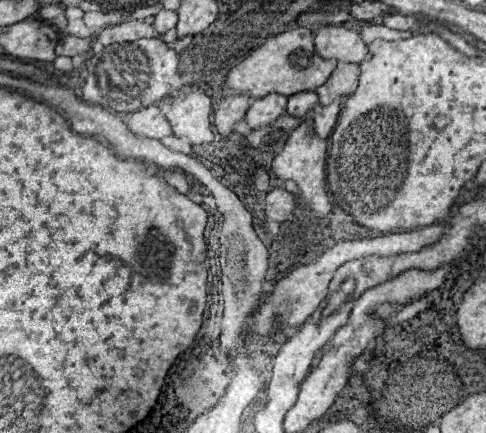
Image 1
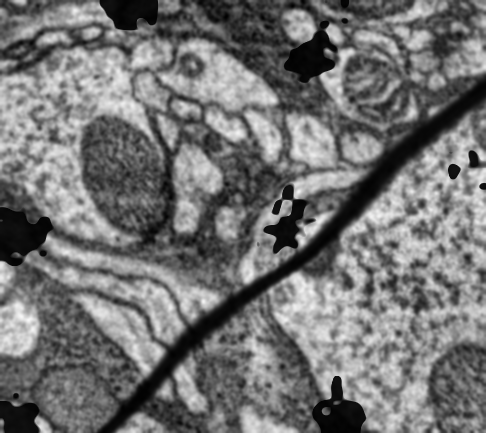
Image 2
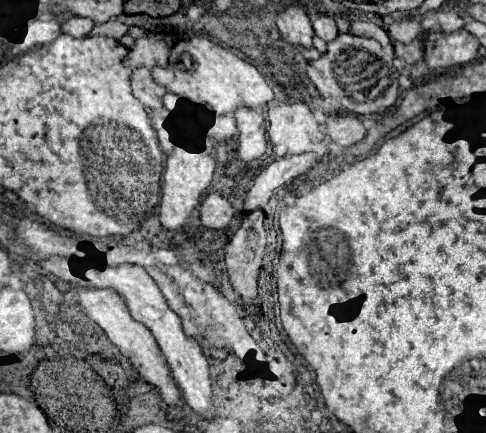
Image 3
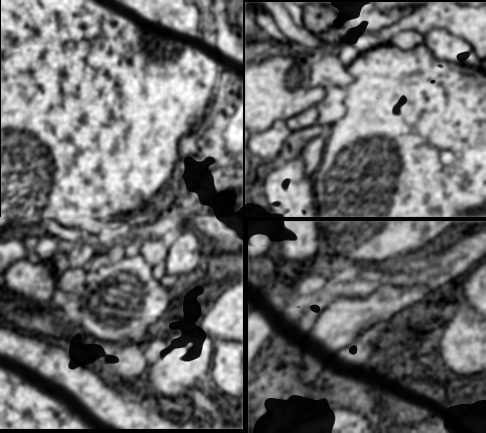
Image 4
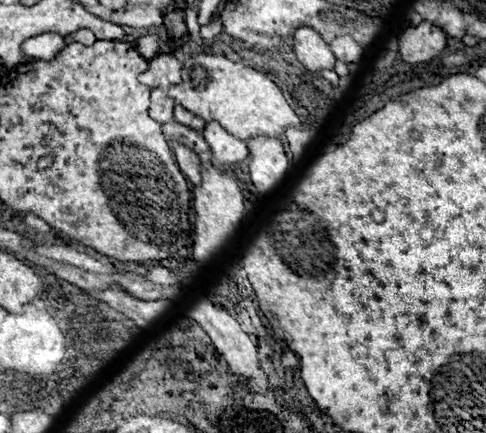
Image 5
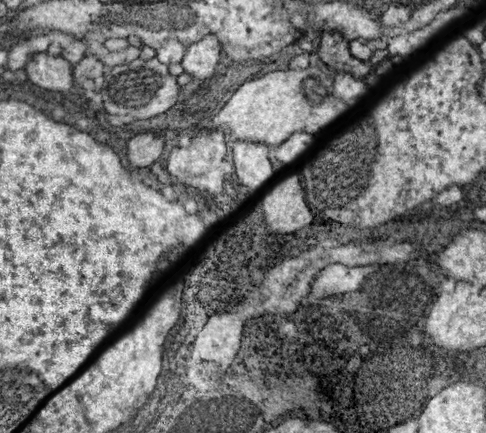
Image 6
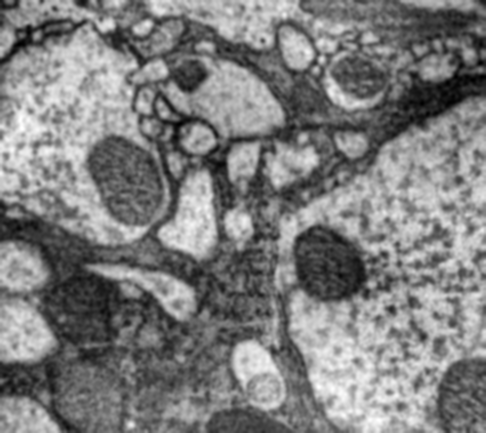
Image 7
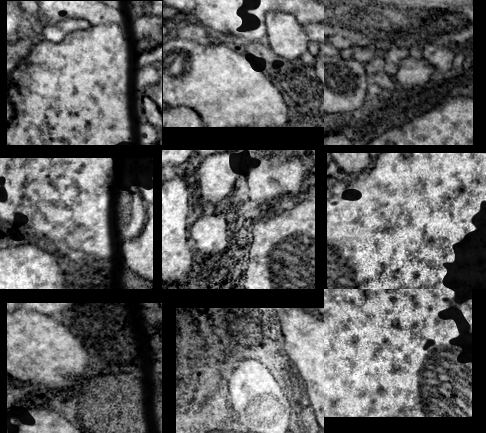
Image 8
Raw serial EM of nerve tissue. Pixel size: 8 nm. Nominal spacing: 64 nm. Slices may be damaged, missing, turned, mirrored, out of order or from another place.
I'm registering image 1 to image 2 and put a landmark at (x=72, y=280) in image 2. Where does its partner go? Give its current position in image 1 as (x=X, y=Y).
(x=427, y=266)

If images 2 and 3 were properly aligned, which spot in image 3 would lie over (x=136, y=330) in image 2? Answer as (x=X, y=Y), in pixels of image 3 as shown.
(x=119, y=313)

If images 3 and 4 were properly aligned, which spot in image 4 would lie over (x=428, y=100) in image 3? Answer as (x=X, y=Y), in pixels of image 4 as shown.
(x=48, y=328)

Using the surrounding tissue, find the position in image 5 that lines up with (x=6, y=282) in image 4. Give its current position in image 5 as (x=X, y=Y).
(x=449, y=39)

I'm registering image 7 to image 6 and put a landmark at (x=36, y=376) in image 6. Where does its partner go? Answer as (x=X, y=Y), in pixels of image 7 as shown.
(x=456, y=369)

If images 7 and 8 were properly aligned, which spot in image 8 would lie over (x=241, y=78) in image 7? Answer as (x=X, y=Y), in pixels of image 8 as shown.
(x=228, y=61)

